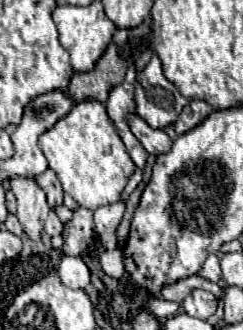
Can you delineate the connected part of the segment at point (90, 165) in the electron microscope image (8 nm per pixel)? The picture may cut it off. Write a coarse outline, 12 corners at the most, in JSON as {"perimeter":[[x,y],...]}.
{"perimeter":[[101,102],[75,104],[39,146],[91,210],[119,200],[135,164]]}

